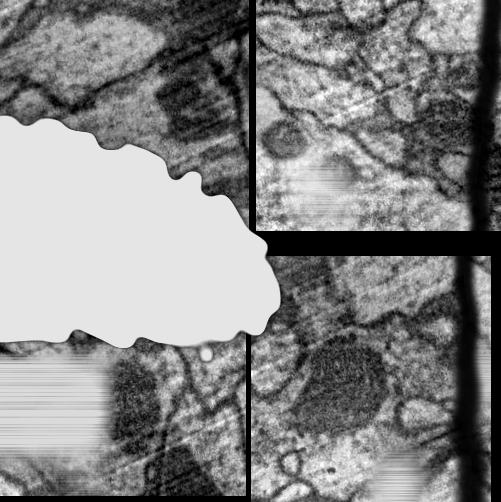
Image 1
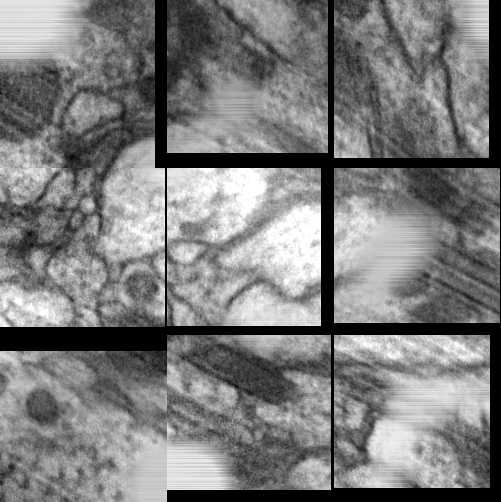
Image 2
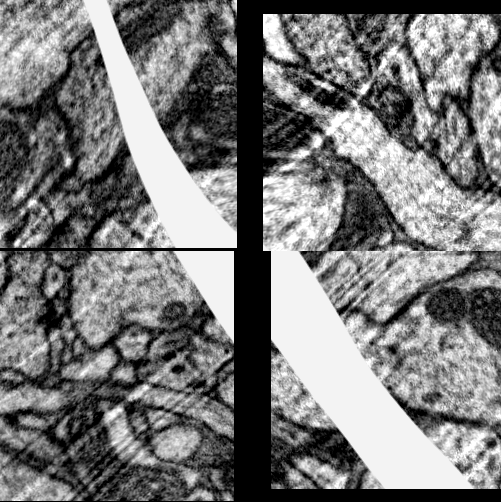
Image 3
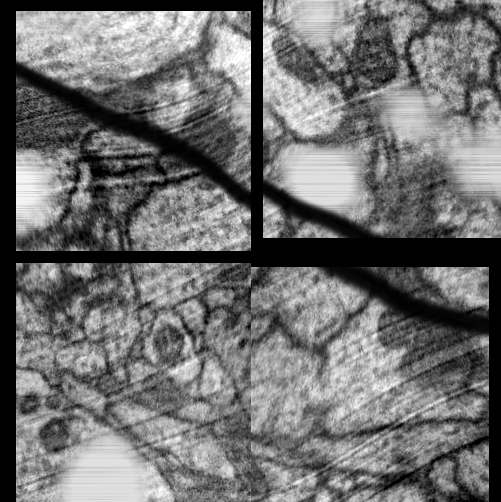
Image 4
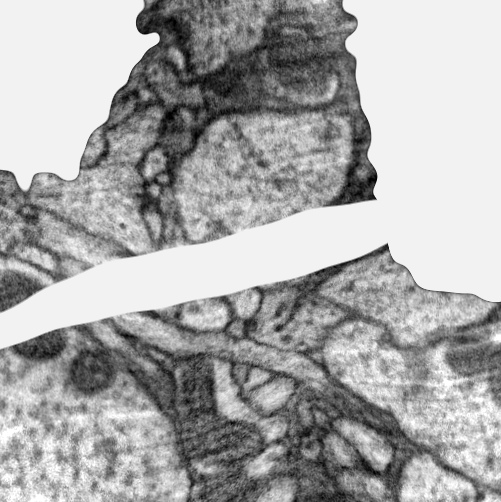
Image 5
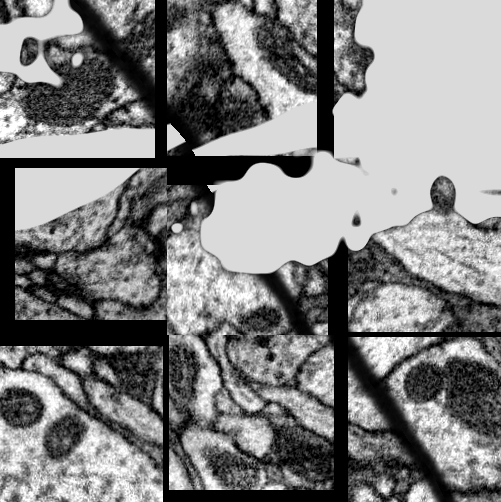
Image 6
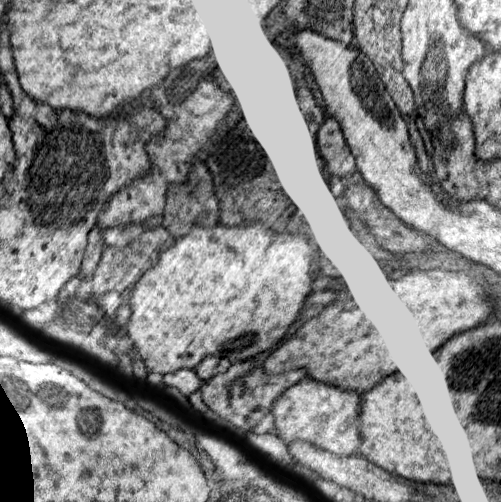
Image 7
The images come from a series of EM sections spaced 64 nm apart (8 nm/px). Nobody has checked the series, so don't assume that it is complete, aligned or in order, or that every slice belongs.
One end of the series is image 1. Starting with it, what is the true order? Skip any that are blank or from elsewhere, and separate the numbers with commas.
1, 2, 4, 7, 6, 3, 5

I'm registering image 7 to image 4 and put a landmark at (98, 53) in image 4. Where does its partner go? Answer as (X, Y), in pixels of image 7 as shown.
(127, 53)

